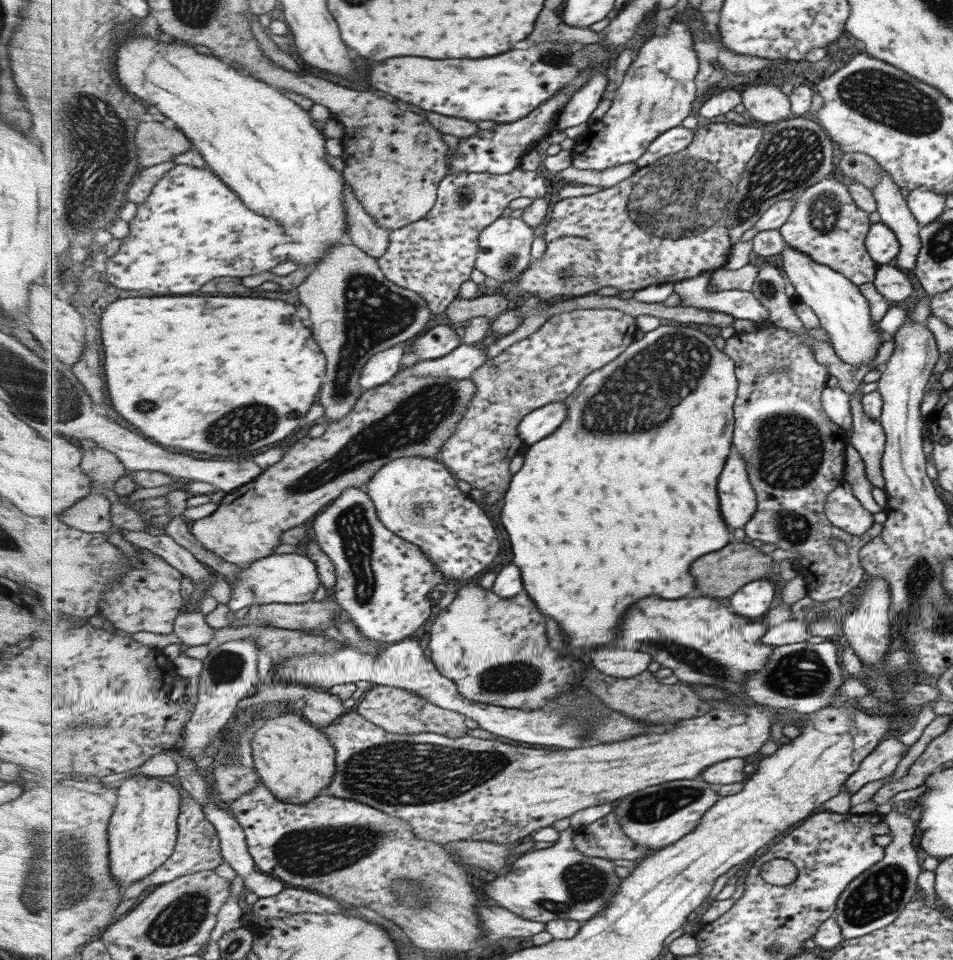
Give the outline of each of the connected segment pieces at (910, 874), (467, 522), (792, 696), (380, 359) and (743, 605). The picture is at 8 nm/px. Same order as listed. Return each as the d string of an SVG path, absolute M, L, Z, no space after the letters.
M893 812L885 815L883 820L889 827L888 835L891 836L891 842L883 848L883 856L864 870L859 878L851 880L836 902L833 918L839 925L843 939L857 938L887 926L909 901L918 896L916 879L922 868L911 845L915 832L913 826L916 823L907 816Z
M403 457L385 465L364 488L373 499L379 518L389 530L397 536L413 542L425 551L427 557L449 579L469 580L477 574L483 574L499 556L499 538L491 518L483 512L470 493L461 492L457 486L457 478L449 472L442 461L423 457Z
M825 640L816 644L806 641L786 644L775 647L765 666L760 671L753 671L746 680L746 692L750 701L754 704L773 708L788 708L801 714L809 714L820 711L824 706L829 706L838 695L838 688L842 683L839 673L839 659L837 659L838 645L831 640Z
M401 345L393 346L389 350L375 354L369 359L368 364L364 366L360 385L365 390L386 385L399 371L404 369L406 362L405 348Z
M767 579L750 582L740 588L730 597L731 610L737 610L737 614L747 616L747 618L757 618L763 616L775 602L777 588L768 582Z

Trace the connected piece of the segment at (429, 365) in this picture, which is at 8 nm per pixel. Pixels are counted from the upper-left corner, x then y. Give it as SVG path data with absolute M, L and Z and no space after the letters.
M461 344L443 358L411 363L407 371L417 376L446 376L455 380L465 380L471 378L488 360L487 348Z

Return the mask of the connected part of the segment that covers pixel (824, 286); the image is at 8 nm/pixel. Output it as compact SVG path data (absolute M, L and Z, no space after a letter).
M791 245L784 248L781 253L783 258L783 270L787 281L796 289L796 298L802 303L806 303L809 308L816 314L819 325L825 334L829 336L827 342L832 346L834 353L847 364L852 365L871 365L873 369L879 369L872 364L872 358L875 356L879 345L883 344L886 336L879 330L877 325L873 325L871 317L871 308L864 294L859 290L856 284L849 282L843 275L832 270L832 267L821 265L813 262L809 254L801 252Z

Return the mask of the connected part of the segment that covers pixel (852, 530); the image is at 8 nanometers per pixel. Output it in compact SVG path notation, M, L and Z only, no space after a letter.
M847 483L829 492L824 513L833 526L853 536L862 535L873 524L872 514L860 505Z

